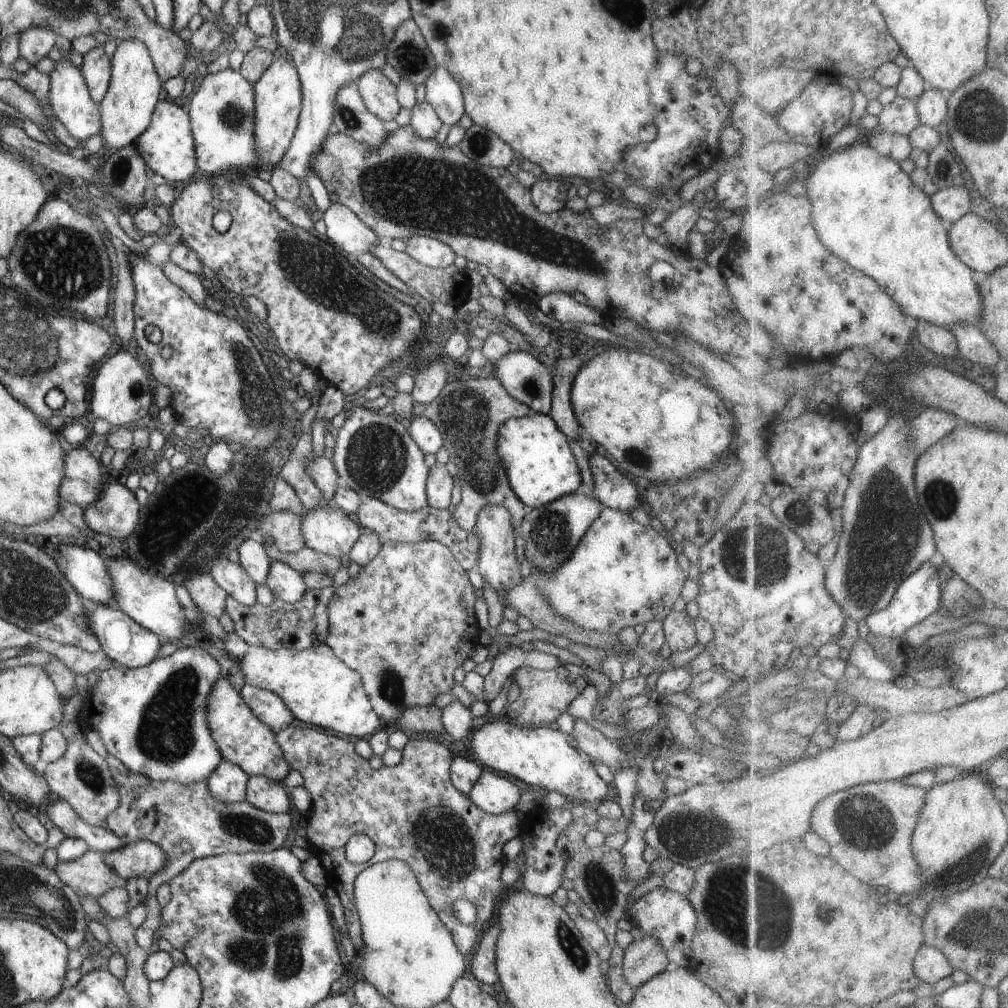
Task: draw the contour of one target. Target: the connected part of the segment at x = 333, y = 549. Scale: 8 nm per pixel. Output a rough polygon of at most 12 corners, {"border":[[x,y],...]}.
{"border":[[335,506],[306,510],[305,548],[334,558],[363,532]]}

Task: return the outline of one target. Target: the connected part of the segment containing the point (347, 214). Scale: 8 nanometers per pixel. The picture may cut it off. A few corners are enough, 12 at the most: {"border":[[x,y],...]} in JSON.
{"border":[[332,203],[321,219],[325,237],[357,255],[386,242],[350,208]]}

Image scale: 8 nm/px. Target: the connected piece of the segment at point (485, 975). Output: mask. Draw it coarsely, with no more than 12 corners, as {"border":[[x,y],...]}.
{"border":[[494,921],[481,936],[470,972],[482,984],[499,982]]}

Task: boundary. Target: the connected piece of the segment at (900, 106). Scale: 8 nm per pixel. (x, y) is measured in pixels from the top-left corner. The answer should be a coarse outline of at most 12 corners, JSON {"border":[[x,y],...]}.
{"border":[[904,98],[883,108],[878,130],[911,137],[922,124],[918,100]]}

